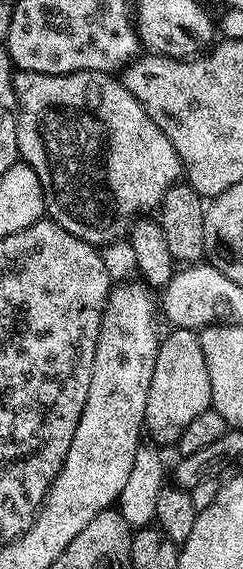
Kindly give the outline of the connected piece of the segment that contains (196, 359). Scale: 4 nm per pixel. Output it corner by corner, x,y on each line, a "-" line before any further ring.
173,327
172,333
161,339
154,362
154,378
150,378
150,394
146,398
144,428
157,445
175,445
186,425
202,414
212,403
210,374
206,374
206,358
202,355
202,342
191,328

